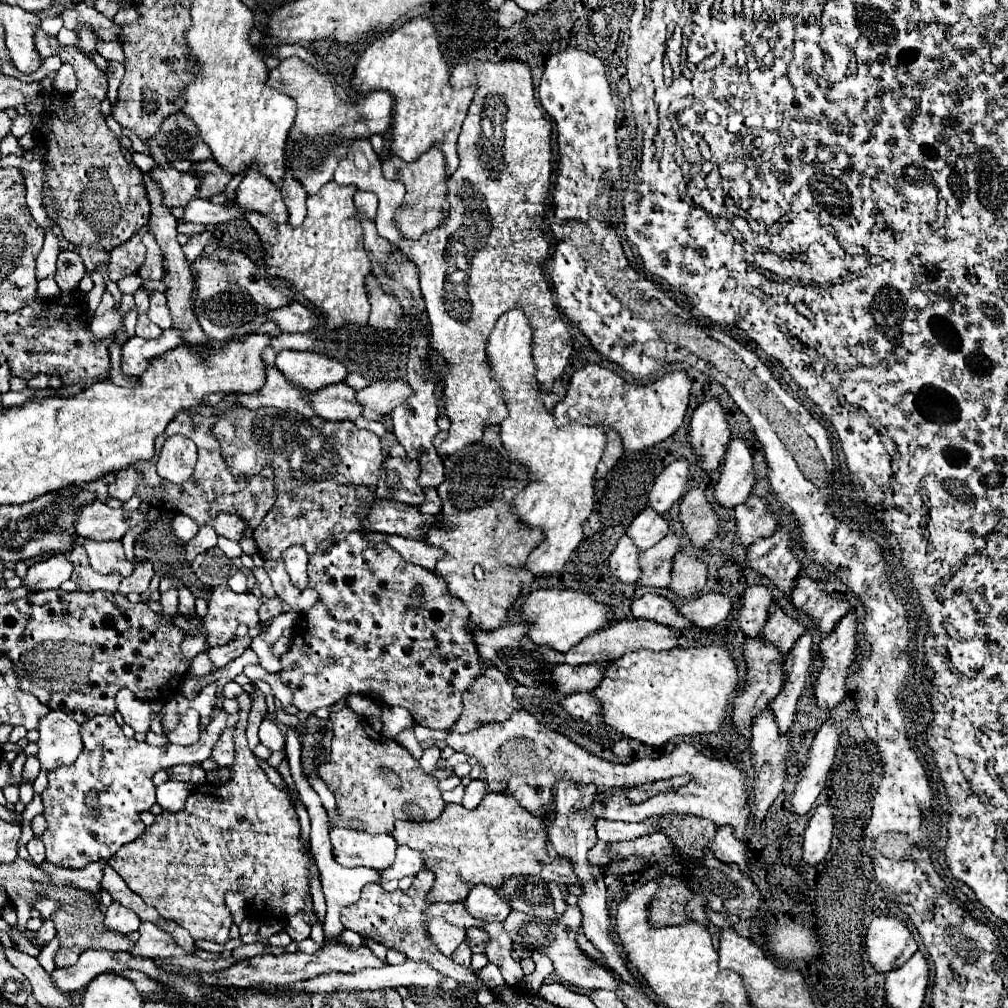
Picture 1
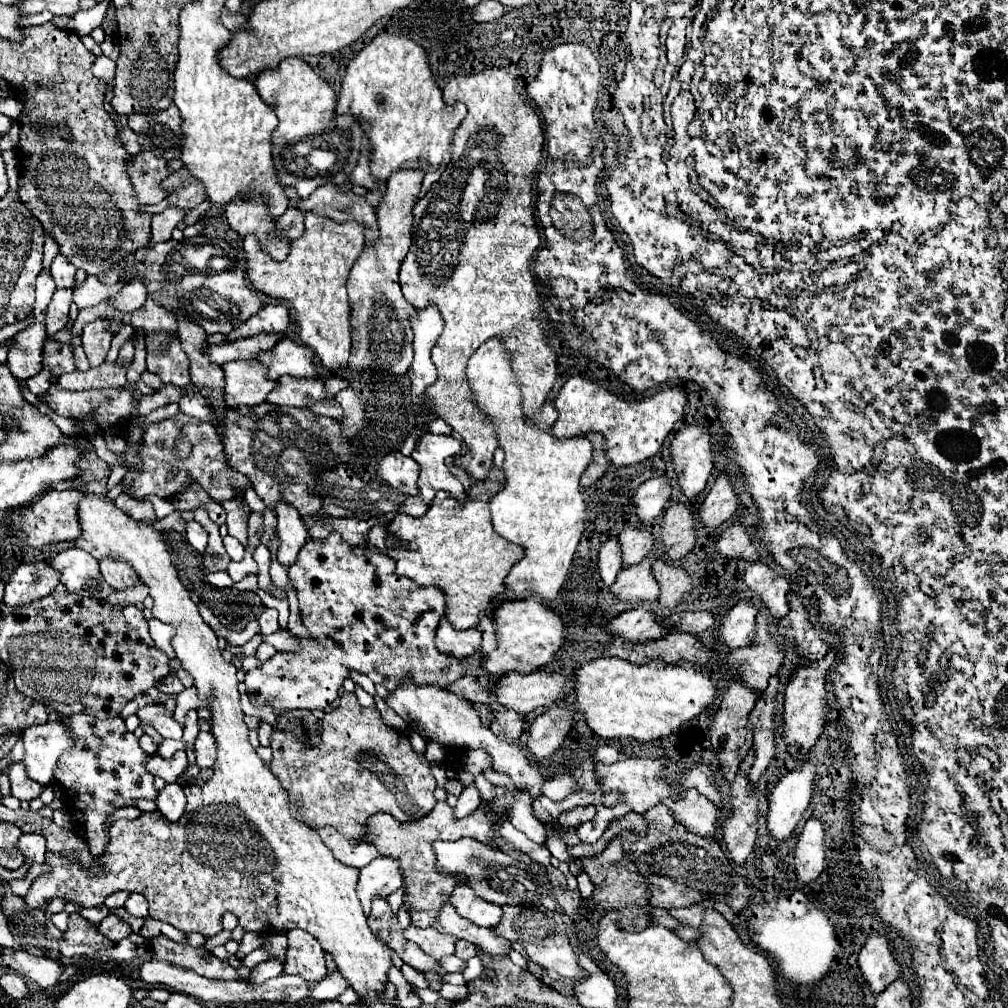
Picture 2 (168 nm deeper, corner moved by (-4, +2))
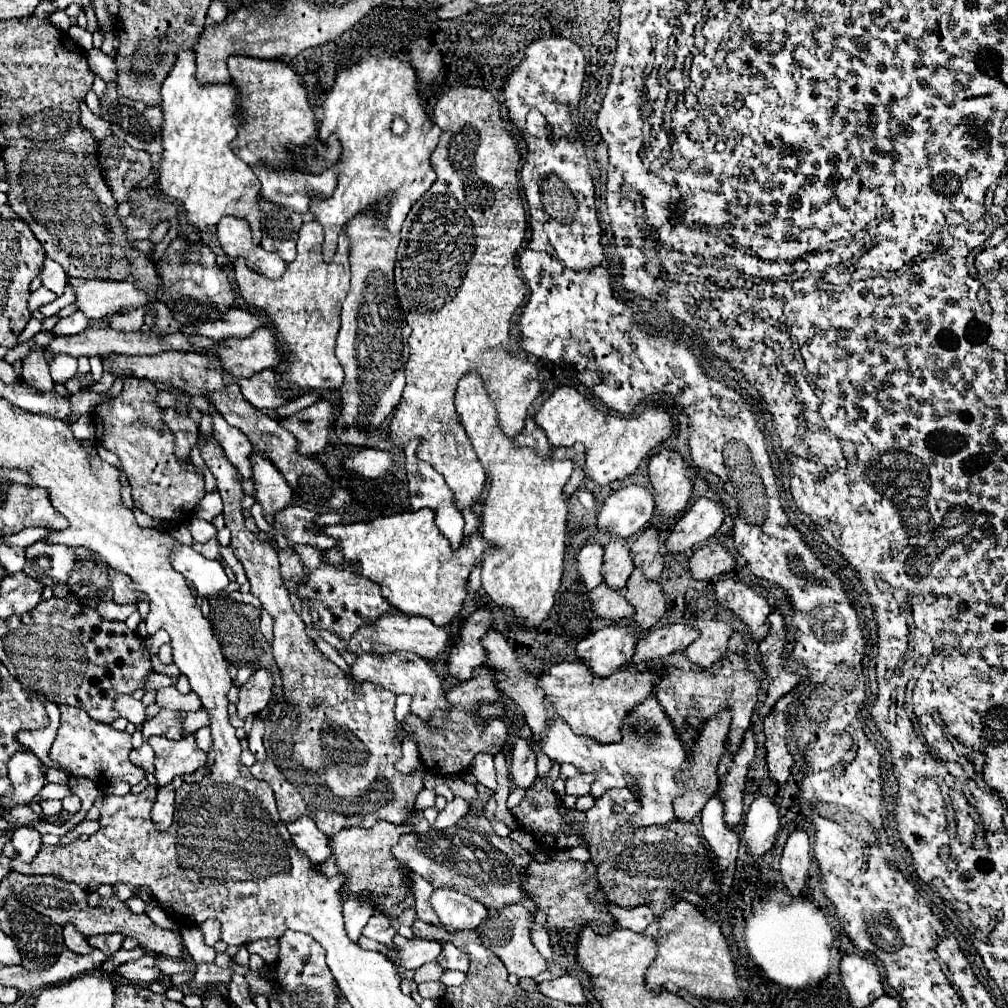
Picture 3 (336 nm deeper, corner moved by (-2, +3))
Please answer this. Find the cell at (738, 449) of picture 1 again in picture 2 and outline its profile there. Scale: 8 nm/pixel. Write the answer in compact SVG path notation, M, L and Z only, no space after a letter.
M721 475L715 485L709 489L703 505L699 507L699 521L705 529L715 529L725 523L739 507L737 493L733 491L731 481Z

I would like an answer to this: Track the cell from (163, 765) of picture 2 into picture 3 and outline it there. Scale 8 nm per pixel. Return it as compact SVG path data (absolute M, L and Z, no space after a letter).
M143 742L141 748L131 750L131 762L133 762L135 766L143 768L145 772L153 774L153 772L155 772L155 766L153 766L153 762L155 762L155 752L153 752L153 748L151 748L147 742Z

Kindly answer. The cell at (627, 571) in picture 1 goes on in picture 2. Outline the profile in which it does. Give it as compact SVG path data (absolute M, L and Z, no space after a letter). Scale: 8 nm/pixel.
M609 539L607 543L603 543L601 551L597 553L597 567L603 585L609 587L621 571L621 551L617 539Z

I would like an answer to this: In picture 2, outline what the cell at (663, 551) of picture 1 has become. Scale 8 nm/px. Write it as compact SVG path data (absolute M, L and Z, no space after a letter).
M649 555L639 565L621 569L615 583L609 587L615 599L627 601L627 603L655 601L659 597L659 585L651 573L653 561L655 561L655 555Z

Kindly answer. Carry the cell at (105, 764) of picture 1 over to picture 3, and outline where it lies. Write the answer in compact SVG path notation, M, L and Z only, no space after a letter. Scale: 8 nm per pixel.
M59 706L61 710L61 726L57 732L57 738L51 746L49 758L53 764L57 764L63 772L69 776L83 776L91 778L99 786L105 784L105 780L121 778L127 784L139 784L145 778L145 772L137 768L129 760L129 732L115 730L109 724L99 724L87 716L87 712L75 708L75 706Z

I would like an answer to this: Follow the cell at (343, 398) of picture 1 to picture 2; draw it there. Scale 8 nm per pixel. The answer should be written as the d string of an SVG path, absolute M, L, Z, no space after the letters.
M289 375L277 381L277 387L269 393L267 403L271 405L287 405L287 407L305 407L307 397L317 401L327 399L323 381L319 379L291 379Z

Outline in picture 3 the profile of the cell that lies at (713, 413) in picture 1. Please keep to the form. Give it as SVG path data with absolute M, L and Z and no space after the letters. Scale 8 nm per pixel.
M657 452L649 462L649 478L659 514L669 518L685 510L693 492L693 478L689 464L679 452Z

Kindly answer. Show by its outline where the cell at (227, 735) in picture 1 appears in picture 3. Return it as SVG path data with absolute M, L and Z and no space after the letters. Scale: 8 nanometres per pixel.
M187 734L173 742L163 736L151 736L147 740L155 750L155 778L159 786L169 784L175 776L193 774L207 762L207 752L197 746L195 734Z

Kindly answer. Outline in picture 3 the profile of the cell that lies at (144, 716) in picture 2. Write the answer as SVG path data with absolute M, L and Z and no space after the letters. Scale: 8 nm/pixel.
M123 696L123 698L117 698L115 702L115 710L119 712L119 716L127 718L129 722L133 722L135 726L143 726L145 720L147 720L147 714L145 714L145 704L141 700L135 700L133 696Z

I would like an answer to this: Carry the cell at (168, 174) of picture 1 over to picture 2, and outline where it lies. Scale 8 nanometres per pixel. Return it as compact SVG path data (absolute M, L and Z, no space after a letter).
M143 151L137 157L129 157L127 175L133 183L139 205L159 203L167 197L167 193L161 189L161 181L167 177L165 159L159 159L153 153Z

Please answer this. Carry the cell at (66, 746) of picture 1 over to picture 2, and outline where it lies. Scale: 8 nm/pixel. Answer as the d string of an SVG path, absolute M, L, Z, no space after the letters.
M57 719L45 725L33 725L23 731L21 739L25 747L21 763L25 765L27 777L41 785L49 785L59 755L73 749L73 739L63 727L63 721Z

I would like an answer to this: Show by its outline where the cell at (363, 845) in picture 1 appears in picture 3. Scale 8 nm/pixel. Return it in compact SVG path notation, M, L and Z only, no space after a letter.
M303 816L303 818L295 820L295 822L287 824L287 830L289 830L295 846L299 846L299 850L303 850L311 858L311 862L323 864L333 854L331 838L325 836L311 818Z

